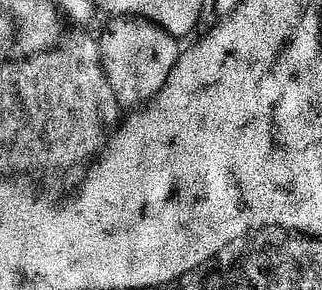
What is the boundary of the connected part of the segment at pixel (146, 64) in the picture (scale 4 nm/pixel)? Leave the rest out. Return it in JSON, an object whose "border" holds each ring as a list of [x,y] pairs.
{"border":[[[117,16],[99,38],[101,60],[105,75],[118,101],[126,100],[135,106],[144,103],[162,90],[168,76],[181,58],[182,45],[173,34],[155,22],[136,16]]]}

